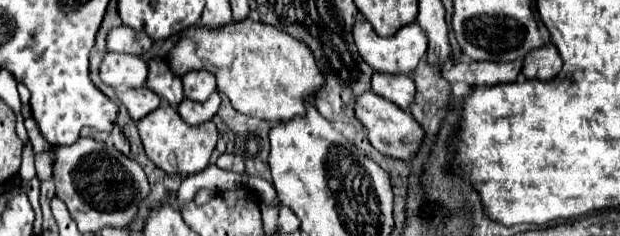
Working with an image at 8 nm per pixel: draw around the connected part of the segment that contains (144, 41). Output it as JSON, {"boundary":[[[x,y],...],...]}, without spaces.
{"boundary":[[[115,27],[107,35],[109,53],[127,53],[127,55],[145,55],[151,49],[151,39],[131,27]]]}

